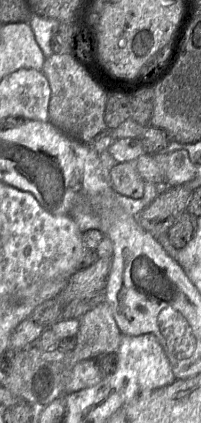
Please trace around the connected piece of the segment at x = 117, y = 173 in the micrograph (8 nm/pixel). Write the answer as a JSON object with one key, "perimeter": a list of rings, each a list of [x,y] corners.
{"perimeter":[[[137,162],[117,163],[110,172],[113,190],[122,196],[140,199],[144,194],[145,181],[137,170]]]}

